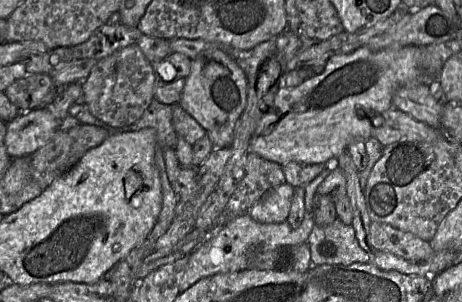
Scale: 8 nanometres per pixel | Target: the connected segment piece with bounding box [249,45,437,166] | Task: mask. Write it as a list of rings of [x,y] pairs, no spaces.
[[[405,46],[371,51],[359,47],[350,54],[330,57],[321,74],[315,74],[295,87],[279,87],[273,103],[265,109],[257,122],[249,141],[249,151],[268,160],[286,165],[290,162],[302,164],[326,164],[348,149],[354,141],[367,141],[372,137],[373,119],[393,107],[394,93],[402,86],[413,83],[430,85],[436,77],[422,71],[422,48]]]

